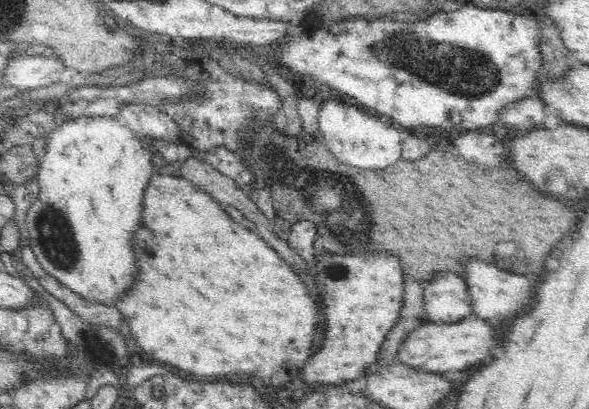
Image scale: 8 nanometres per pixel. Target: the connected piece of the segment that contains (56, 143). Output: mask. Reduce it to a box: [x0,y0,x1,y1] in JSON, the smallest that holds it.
[26,116,153,306]

